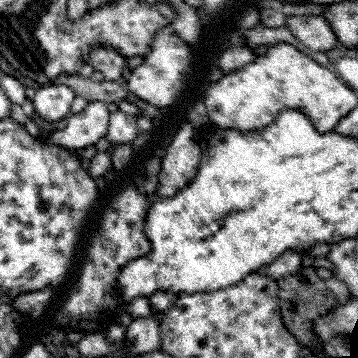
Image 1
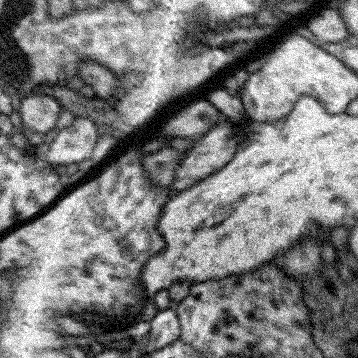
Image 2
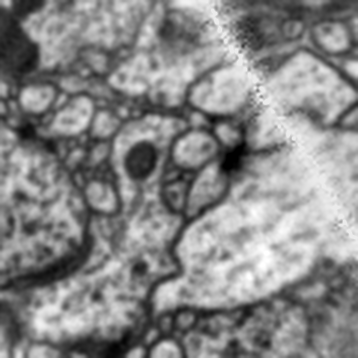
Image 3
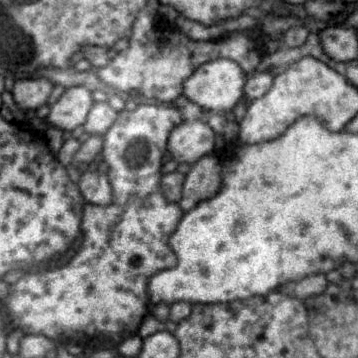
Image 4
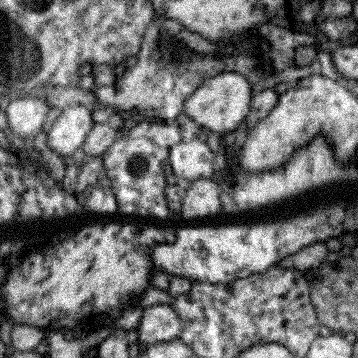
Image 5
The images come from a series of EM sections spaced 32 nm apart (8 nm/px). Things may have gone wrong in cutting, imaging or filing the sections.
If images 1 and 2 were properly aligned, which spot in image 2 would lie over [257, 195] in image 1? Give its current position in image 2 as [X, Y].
[276, 176]

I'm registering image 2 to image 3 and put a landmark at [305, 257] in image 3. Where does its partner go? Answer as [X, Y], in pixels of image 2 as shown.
[296, 219]

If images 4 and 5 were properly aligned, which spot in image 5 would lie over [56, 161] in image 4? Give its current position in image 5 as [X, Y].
[64, 190]

